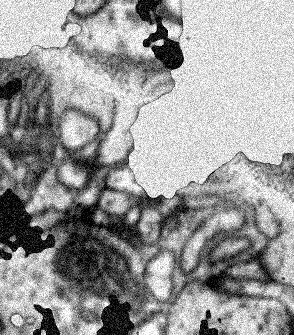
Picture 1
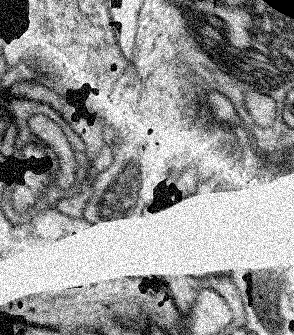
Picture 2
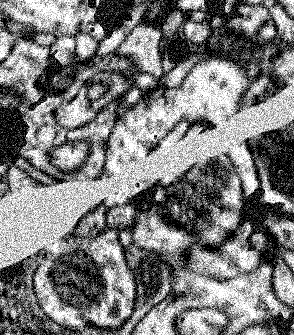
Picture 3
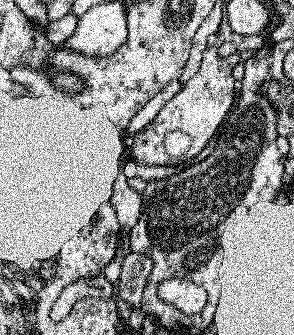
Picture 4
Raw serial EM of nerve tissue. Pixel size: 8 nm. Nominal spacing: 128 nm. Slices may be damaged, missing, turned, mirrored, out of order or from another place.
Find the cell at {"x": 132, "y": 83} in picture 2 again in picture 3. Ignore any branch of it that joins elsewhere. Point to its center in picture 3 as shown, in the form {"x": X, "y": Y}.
{"x": 119, "y": 217}

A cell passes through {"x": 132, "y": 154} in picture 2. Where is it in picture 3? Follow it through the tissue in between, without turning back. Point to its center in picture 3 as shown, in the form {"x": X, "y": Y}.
{"x": 213, "y": 90}

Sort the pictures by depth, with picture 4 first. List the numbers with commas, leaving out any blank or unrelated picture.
4, 3, 1, 2

